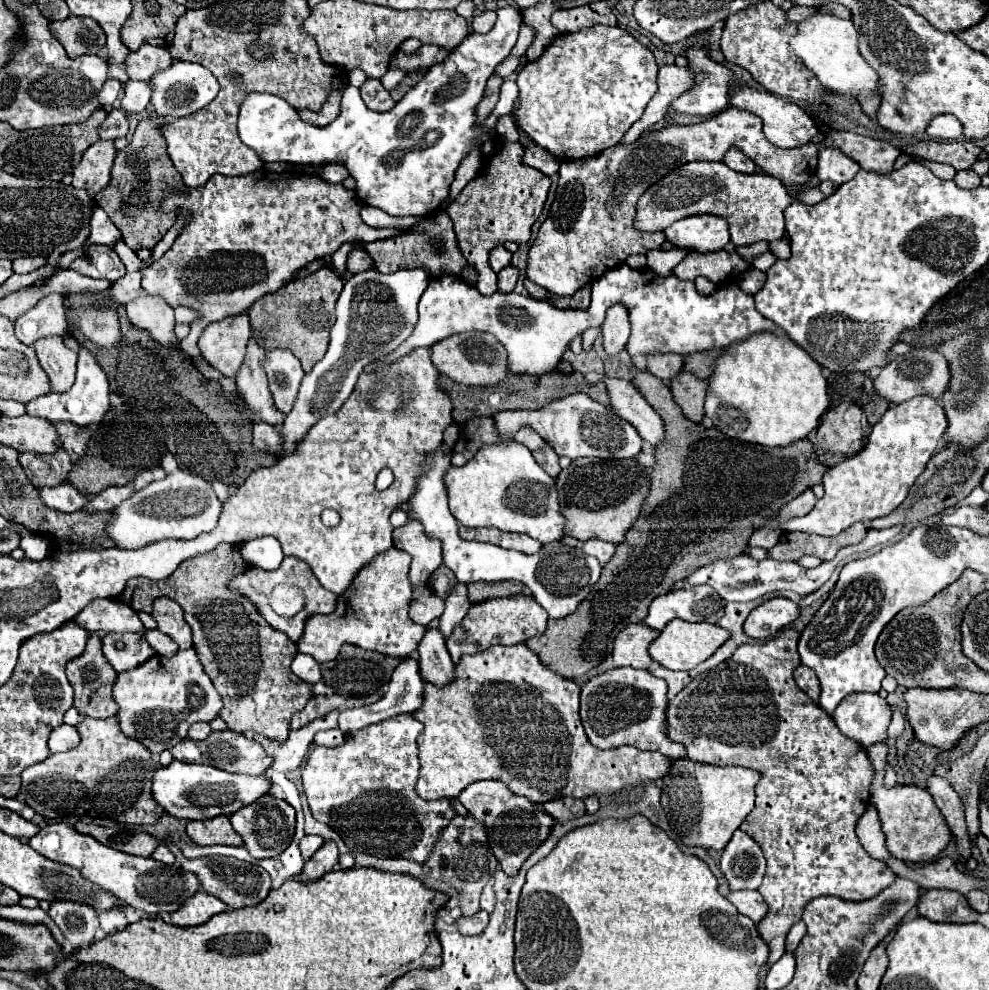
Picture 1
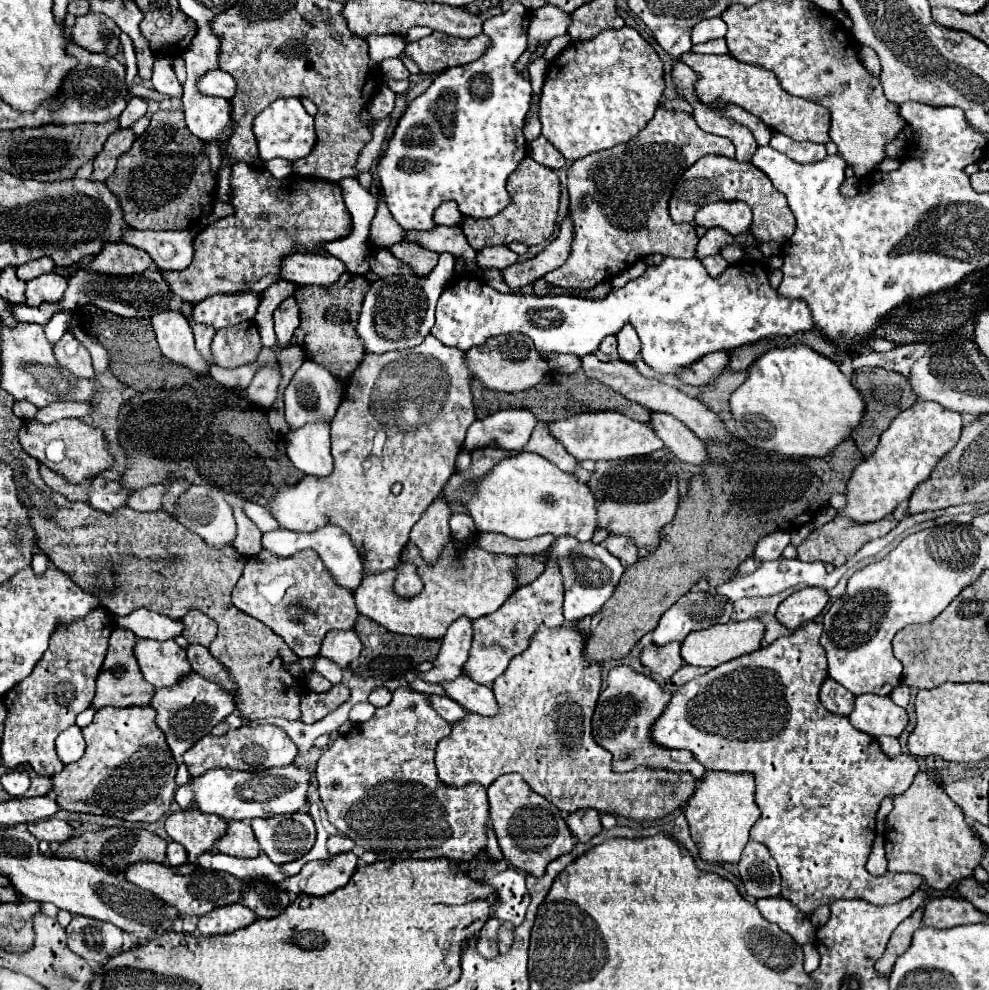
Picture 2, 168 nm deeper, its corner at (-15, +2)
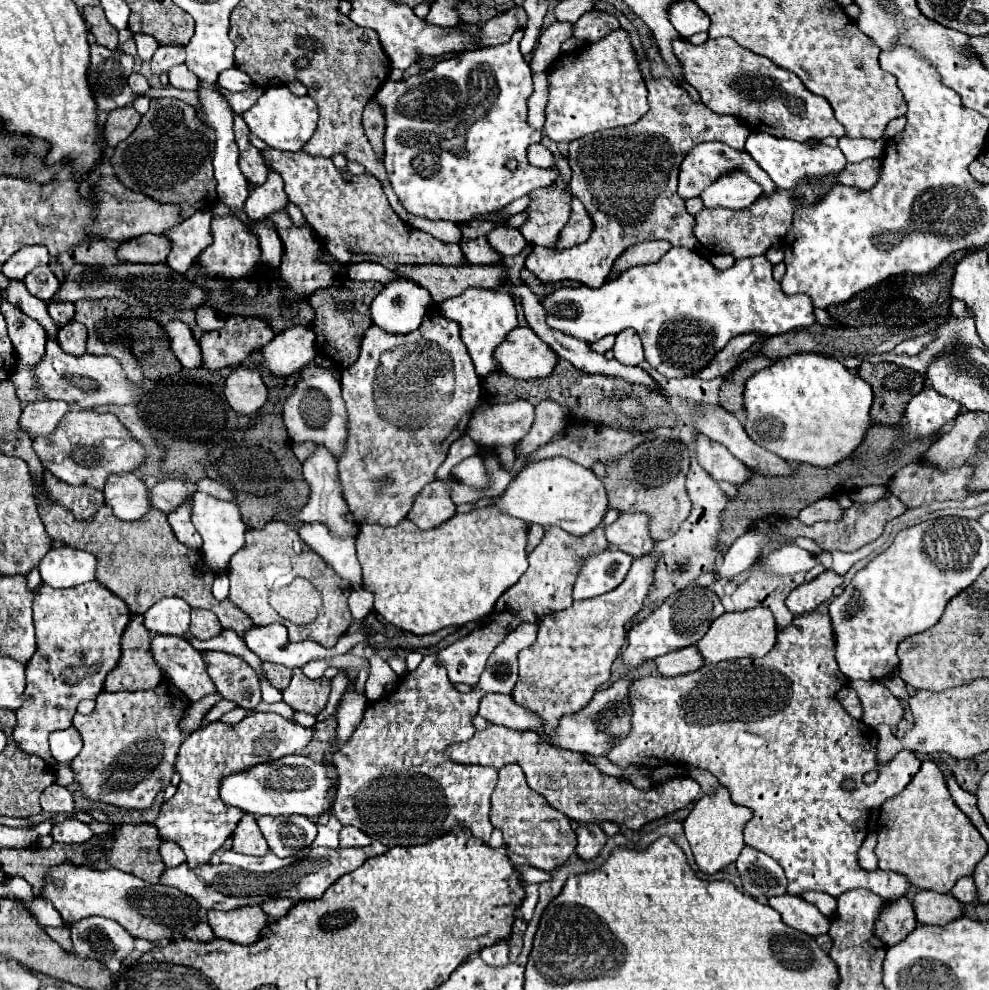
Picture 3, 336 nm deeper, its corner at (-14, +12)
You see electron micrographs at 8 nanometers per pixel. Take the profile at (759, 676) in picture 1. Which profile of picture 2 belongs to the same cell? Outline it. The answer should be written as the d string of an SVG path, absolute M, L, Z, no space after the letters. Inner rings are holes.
M808 622L770 646L762 646L742 658L712 668L674 692L664 714L652 726L656 744L690 750L706 770L754 772L756 804L762 816L752 826L750 838L768 846L782 876L780 894L790 900L804 918L810 918L816 908L842 898L860 898L870 904L896 904L922 884L922 876L912 872L870 876L866 870L876 836L876 812L880 802L884 796L898 796L908 790L918 772L918 764L908 754L888 758L876 738L856 730L846 716L832 714L822 706L818 690L828 676L828 662L818 642L820 634L822 624Z

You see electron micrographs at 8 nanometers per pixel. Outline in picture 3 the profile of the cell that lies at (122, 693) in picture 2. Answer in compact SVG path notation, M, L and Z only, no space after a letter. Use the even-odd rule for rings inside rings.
M133 616L123 634L123 652L117 668L107 674L105 690L147 690L157 686L161 670L151 656L151 634L143 626L143 616Z

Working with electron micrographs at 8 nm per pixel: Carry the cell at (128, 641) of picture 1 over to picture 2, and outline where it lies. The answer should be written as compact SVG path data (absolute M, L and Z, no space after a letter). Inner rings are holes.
M138 638L134 644L134 656L142 676L156 688L172 686L176 680L184 678L184 674L192 672L184 650L172 640L160 642Z

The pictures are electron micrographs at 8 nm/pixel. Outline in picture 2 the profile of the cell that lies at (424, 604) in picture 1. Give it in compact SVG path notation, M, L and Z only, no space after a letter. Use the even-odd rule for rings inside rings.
M474 538L464 540L464 542L450 540L442 558L434 566L424 564L420 554L416 552L416 546L412 546L412 544L408 544L404 548L402 558L410 560L418 566L418 574L424 582L424 590L418 596L414 596L412 600L402 600L394 594L392 584L396 578L396 570L386 570L386 572L372 574L372 576L368 574L362 580L360 588L354 592L358 612L376 620L386 630L396 632L396 634L428 638L428 640L442 638L446 628L458 616L464 614L470 620L476 620L480 616L492 614L518 588L516 582L512 582L514 556L488 554L476 546Z

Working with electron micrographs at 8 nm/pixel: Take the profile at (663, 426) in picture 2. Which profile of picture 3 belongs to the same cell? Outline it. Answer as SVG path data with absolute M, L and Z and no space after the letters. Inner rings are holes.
M703 434L697 436L695 452L701 468L717 482L725 480L733 486L743 486L751 476L751 472L741 464L741 460L737 460L727 448L715 444Z

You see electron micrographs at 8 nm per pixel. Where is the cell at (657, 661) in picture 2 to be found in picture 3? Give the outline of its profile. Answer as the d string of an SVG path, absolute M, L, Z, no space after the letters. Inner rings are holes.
M695 646L691 648L683 648L679 652L673 652L671 656L661 656L657 662L659 674L663 676L681 676L681 674L689 674L695 672L703 666L703 656L699 654L699 650Z

